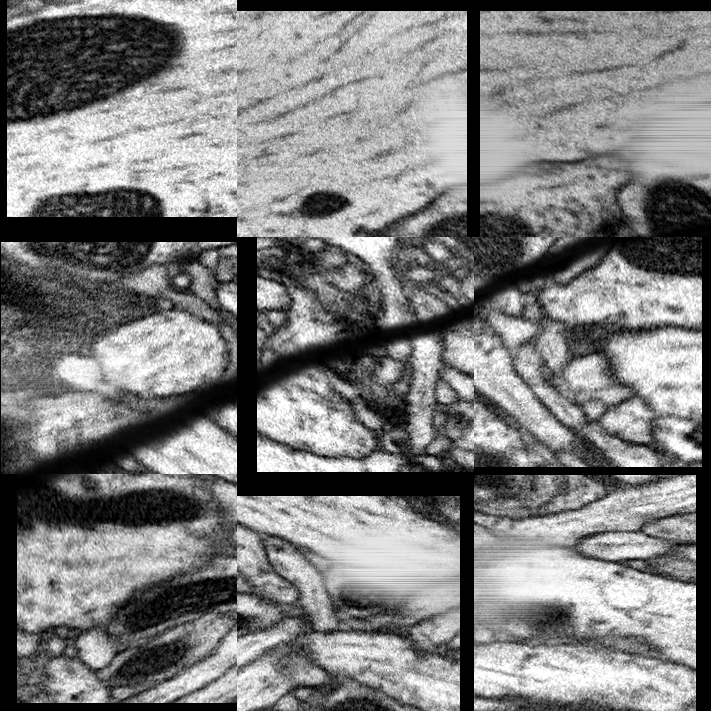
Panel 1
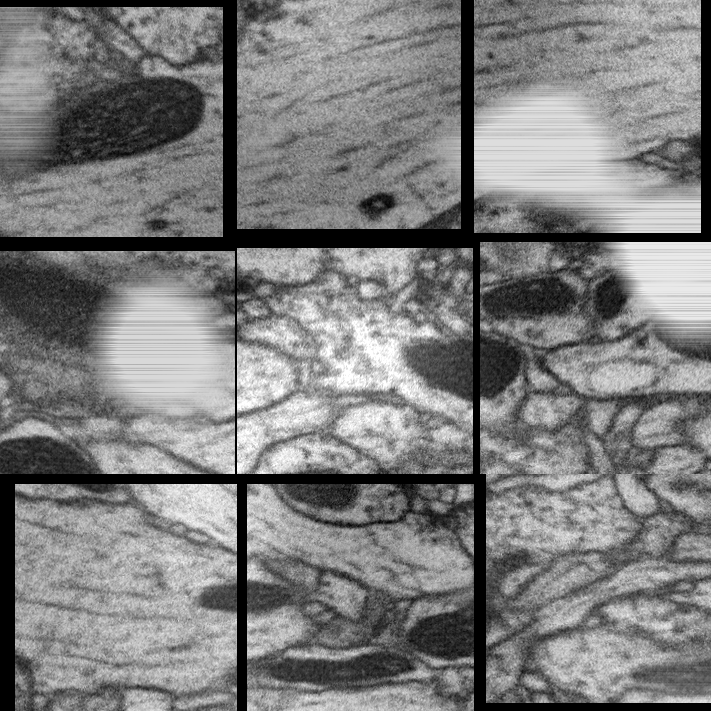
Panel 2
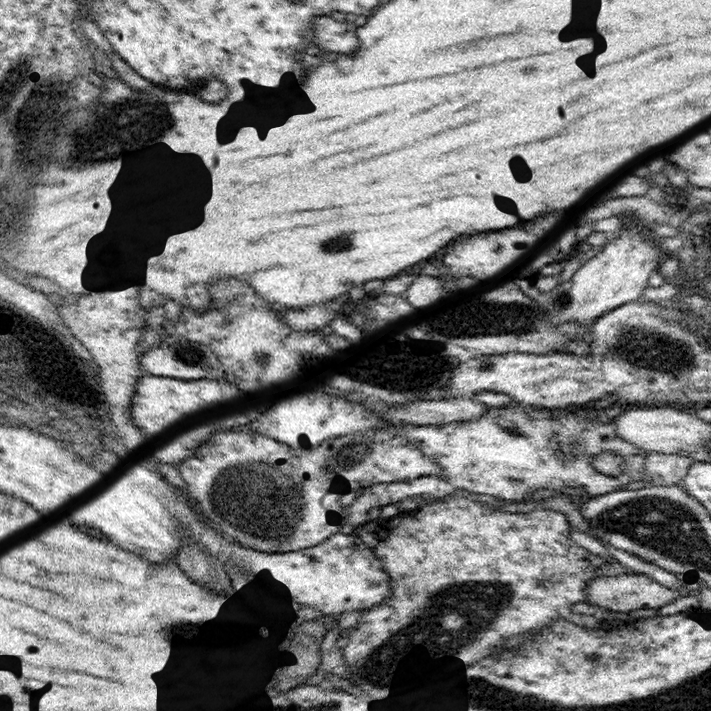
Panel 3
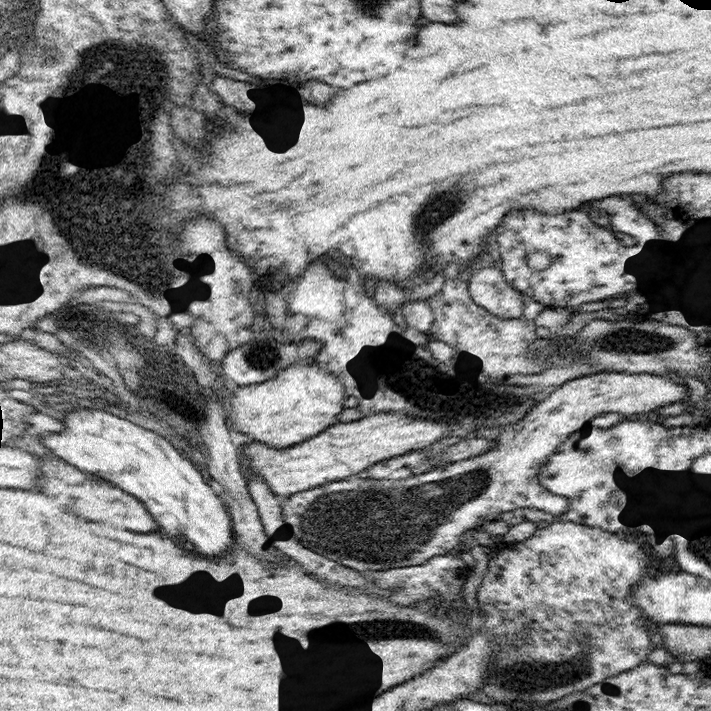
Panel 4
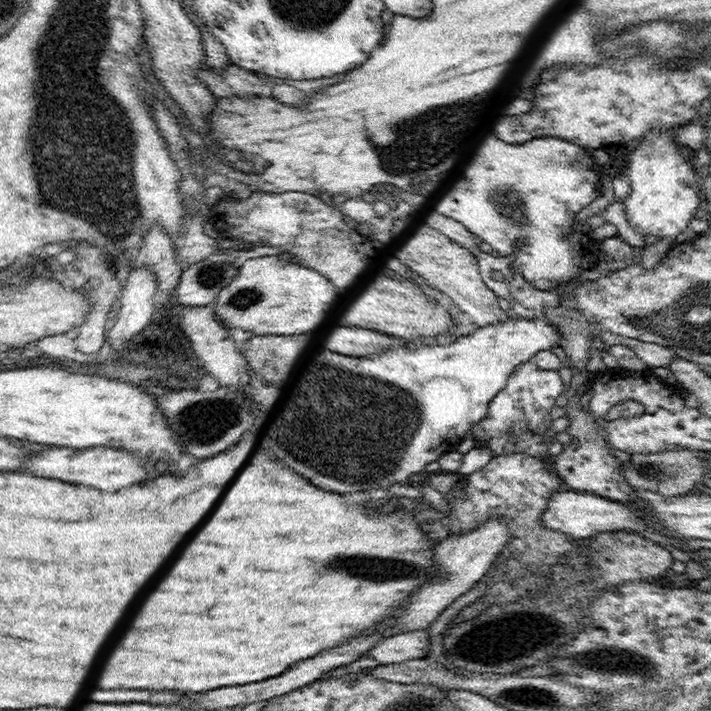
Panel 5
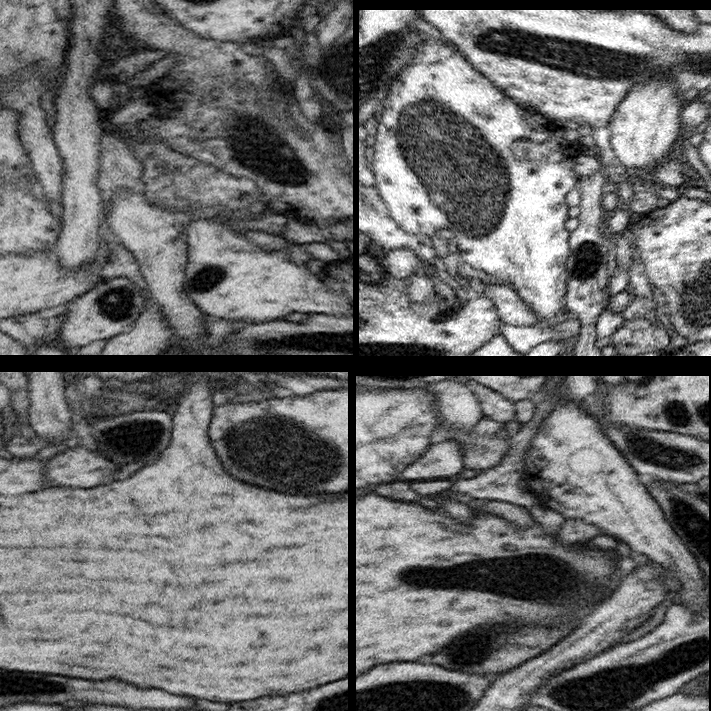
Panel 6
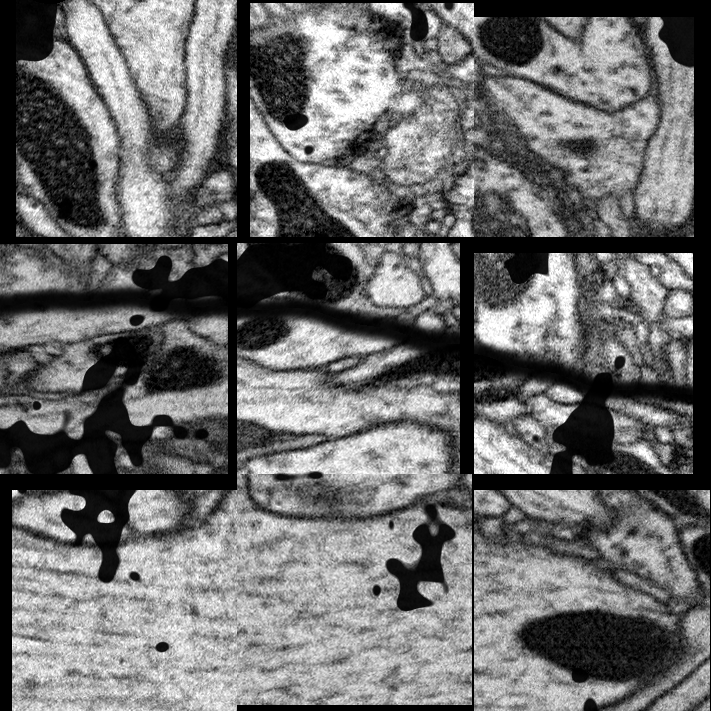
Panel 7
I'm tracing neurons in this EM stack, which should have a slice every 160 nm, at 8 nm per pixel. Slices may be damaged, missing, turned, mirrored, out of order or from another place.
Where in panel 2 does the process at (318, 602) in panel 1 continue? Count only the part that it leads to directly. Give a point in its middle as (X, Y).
(349, 599)

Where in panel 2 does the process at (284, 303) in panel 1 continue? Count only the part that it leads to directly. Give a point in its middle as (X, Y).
(280, 331)

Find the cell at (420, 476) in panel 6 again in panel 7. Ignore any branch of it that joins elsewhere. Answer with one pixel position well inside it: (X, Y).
(481, 501)

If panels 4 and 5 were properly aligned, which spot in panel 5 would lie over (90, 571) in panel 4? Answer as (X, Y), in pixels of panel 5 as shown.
(68, 549)

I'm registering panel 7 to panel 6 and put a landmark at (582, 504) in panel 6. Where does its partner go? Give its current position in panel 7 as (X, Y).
(625, 562)

